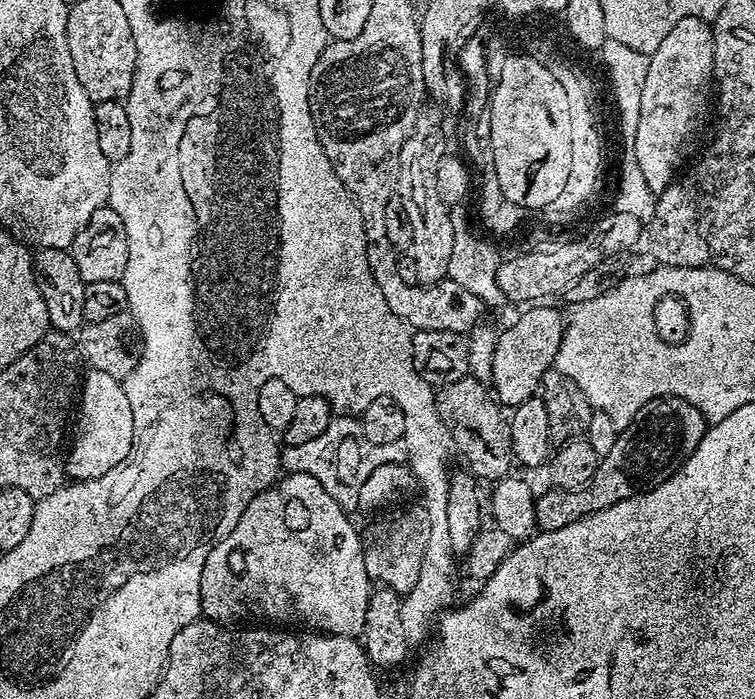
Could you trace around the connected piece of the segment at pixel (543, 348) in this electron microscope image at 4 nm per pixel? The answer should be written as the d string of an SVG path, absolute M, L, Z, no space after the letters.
M544 302L528 306L524 313L496 337L494 366L492 367L491 391L495 399L504 406L515 406L526 402L526 398L537 395L545 374L554 367L558 346L562 346L565 317L556 308L547 308Z

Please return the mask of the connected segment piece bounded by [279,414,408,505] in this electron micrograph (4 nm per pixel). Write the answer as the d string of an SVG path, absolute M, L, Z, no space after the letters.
M340 414L332 419L330 426L318 434L311 442L302 442L302 446L287 446L281 451L279 463L285 473L309 472L339 504L347 505L350 497L378 470L378 466L402 464L408 459L404 439L375 444L366 438L364 425L355 415Z

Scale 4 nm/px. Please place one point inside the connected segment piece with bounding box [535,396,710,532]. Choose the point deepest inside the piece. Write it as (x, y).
(659, 438)

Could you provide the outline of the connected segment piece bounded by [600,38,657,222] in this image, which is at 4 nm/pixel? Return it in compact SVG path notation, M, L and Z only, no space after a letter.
M610 38L604 40L600 55L608 62L608 68L612 70L612 80L614 80L614 86L616 86L616 92L618 92L618 102L620 102L620 108L622 108L622 125L618 128L618 134L622 136L625 154L620 170L620 185L616 188L614 208L615 211L622 214L634 214L634 218L638 218L641 222L647 222L654 218L657 193L652 192L650 186L646 186L646 177L642 173L642 168L638 165L638 157L636 151L634 151L634 141L637 138L638 117L642 108L642 89L646 86L650 56Z

